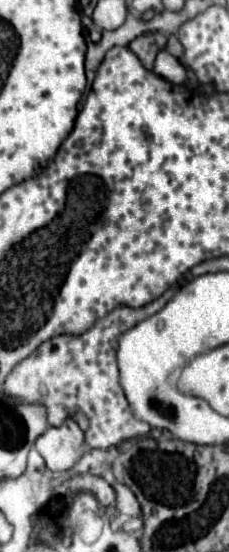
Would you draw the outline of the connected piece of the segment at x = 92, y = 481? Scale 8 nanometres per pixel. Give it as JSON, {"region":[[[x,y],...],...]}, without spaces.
{"region":[[[77,475],[69,479],[73,485],[73,491],[93,491],[97,499],[101,499],[101,505],[113,505],[115,503],[115,491],[113,487],[99,475]]]}

